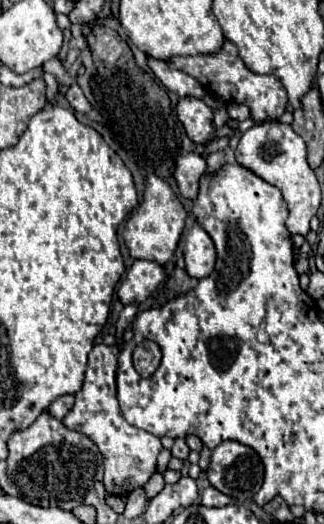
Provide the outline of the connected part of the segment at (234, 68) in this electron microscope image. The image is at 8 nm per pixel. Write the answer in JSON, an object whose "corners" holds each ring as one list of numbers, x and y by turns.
{"corners":[[225,41,223,49,215,55,195,55,195,57,175,57,169,67,181,69,201,81,201,85,211,91,215,97,227,101,227,103,243,103,251,109,251,117,255,121,265,121,265,119,277,119,283,115,287,107,287,93,279,79,273,75,257,75,251,73,245,63,241,61,237,47,231,41]]}

